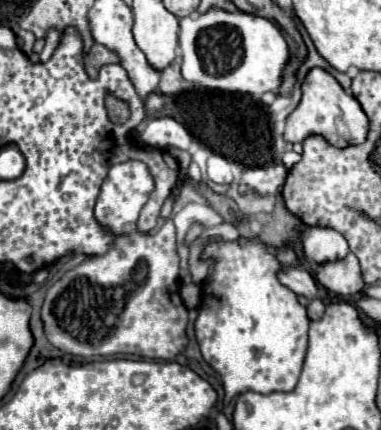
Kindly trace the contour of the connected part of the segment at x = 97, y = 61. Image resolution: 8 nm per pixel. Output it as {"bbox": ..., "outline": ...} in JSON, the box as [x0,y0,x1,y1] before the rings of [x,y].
{"bbox":[84,44,118,78],"outline":[[[94,44],[90,48],[90,52],[86,54],[86,58],[84,58],[84,68],[86,68],[88,78],[96,78],[98,70],[104,64],[112,64],[112,62],[118,62],[118,56],[112,54],[112,50],[108,50],[108,48],[100,46],[100,44]]]}

